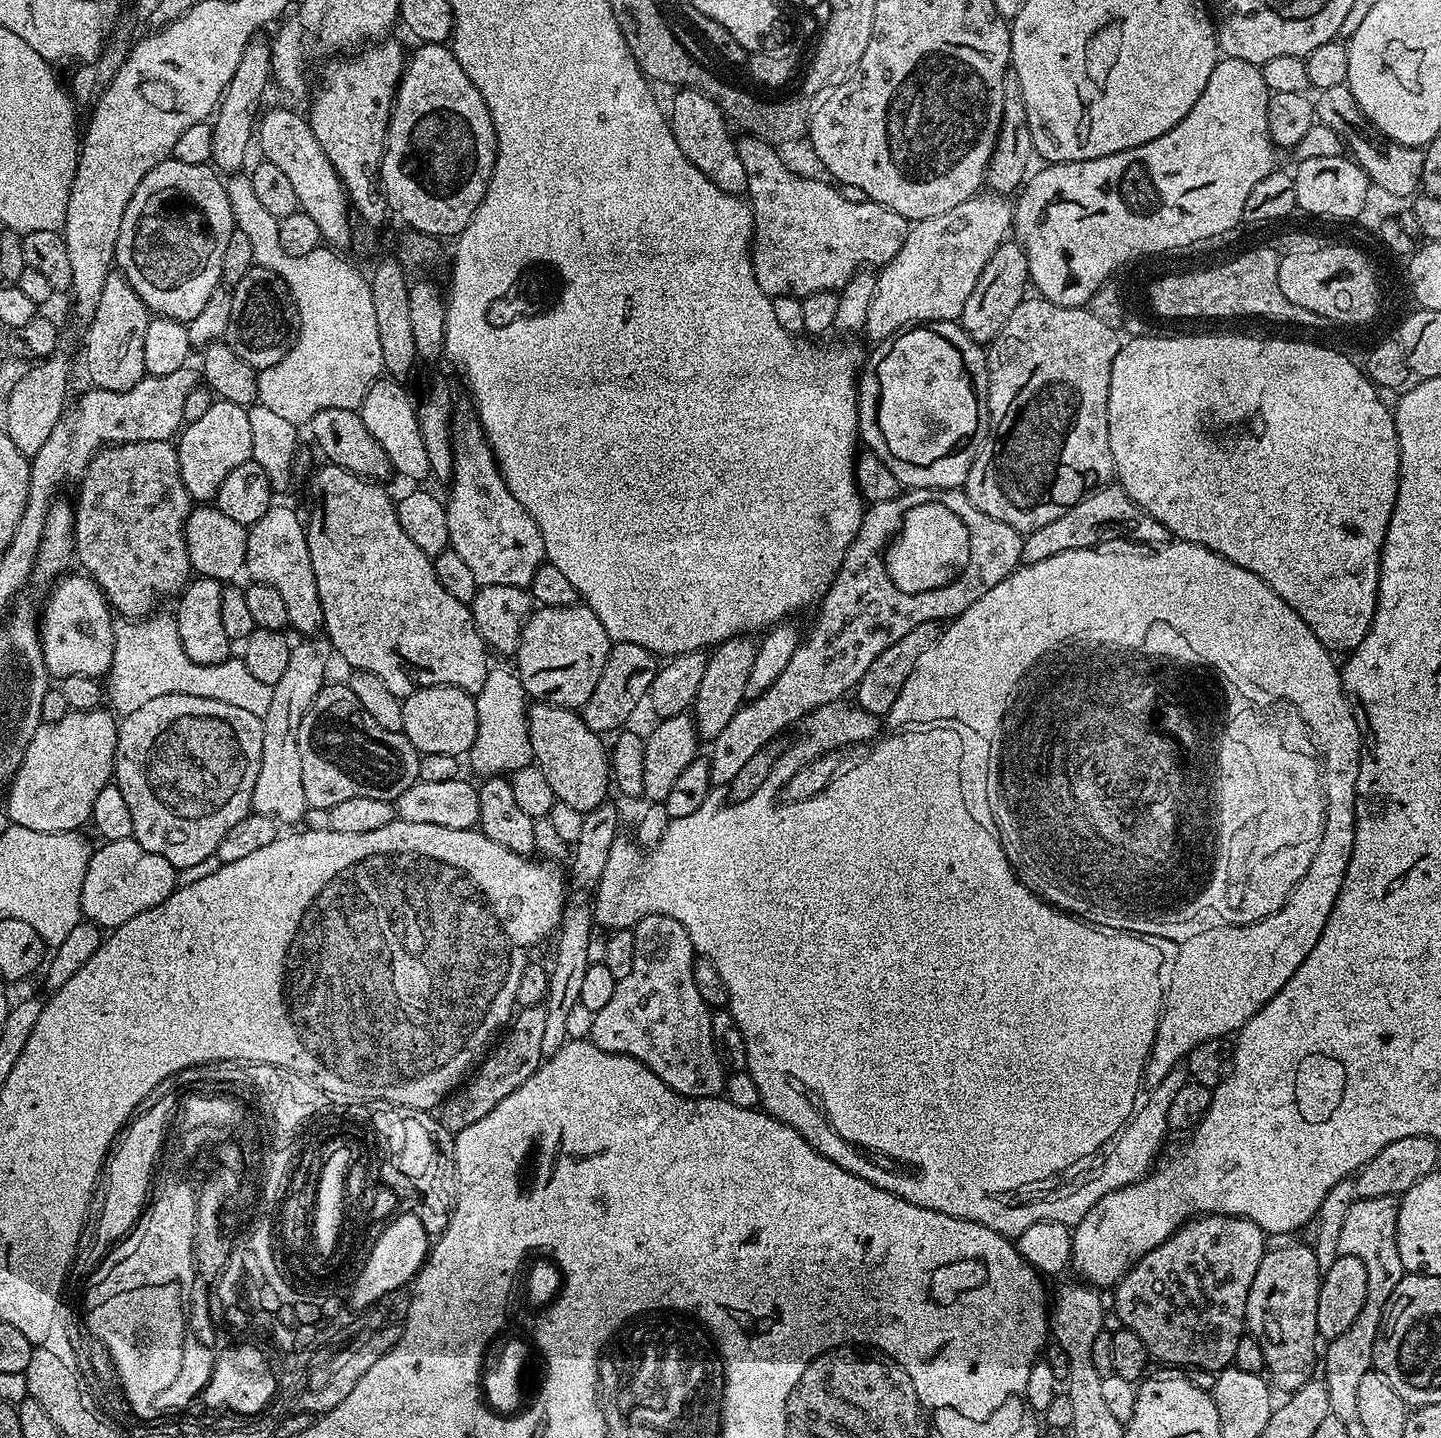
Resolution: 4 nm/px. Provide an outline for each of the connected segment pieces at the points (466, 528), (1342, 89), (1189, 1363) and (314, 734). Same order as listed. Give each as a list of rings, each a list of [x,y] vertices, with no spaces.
[[[475,418],[469,420],[457,419],[454,424],[454,451],[452,453],[452,479],[448,496],[446,495],[446,522],[450,526],[449,545],[467,563],[468,569],[474,573],[479,584],[490,586],[518,586],[528,588],[534,574],[545,563],[544,543],[542,534],[538,530],[538,522],[526,514],[526,506],[510,494],[500,472],[500,464],[488,444],[484,429],[480,421]]]
[[[1347,84],[1330,86],[1330,90],[1319,90],[1315,95],[1315,119],[1330,126],[1330,130],[1334,130],[1334,134],[1340,136],[1351,159],[1355,160],[1357,166],[1367,174],[1369,181],[1375,187],[1377,184],[1388,196],[1415,197],[1422,184],[1423,151],[1405,144],[1395,144],[1393,140],[1381,136],[1378,129],[1368,123],[1358,102],[1354,102],[1354,94],[1350,94]]]
[[[1208,1215],[1193,1217],[1161,1246],[1150,1250],[1115,1285],[1116,1316],[1123,1327],[1134,1330],[1153,1361],[1181,1364],[1181,1369],[1201,1368],[1220,1372],[1234,1361],[1234,1350],[1246,1334],[1246,1298],[1266,1251],[1266,1234],[1243,1216]]]
[[[325,683],[324,688],[310,702],[310,710],[306,710],[306,718],[302,718],[302,726],[298,726],[298,754],[302,758],[302,790],[306,790],[306,802],[309,809],[331,809],[338,802],[346,802],[349,798],[382,798],[396,801],[412,784],[420,780],[418,766],[421,753],[404,737],[403,732],[382,730],[366,710],[362,710],[362,702],[350,690],[347,683]]]

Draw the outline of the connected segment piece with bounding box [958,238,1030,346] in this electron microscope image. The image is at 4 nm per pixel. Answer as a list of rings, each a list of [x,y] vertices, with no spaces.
[[[1009,238],[998,246],[998,250],[994,250],[994,254],[990,254],[990,262],[986,262],[982,274],[978,274],[974,291],[970,298],[966,298],[966,306],[962,306],[958,321],[960,327],[981,346],[987,345],[1000,333],[1002,326],[1006,326],[1010,314],[1014,314],[1016,307],[1026,299],[1024,287],[1027,289],[1029,284],[1028,259],[1024,248],[1015,239]]]

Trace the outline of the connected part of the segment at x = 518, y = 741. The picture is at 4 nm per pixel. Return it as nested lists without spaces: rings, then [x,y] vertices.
[[[493,663],[486,674],[486,682],[482,682],[482,690],[475,693],[476,709],[478,710],[478,730],[474,738],[474,744],[466,753],[466,760],[472,763],[474,771],[480,778],[511,774],[517,768],[524,768],[533,763],[532,747],[530,746],[530,734],[528,733],[528,705],[526,693],[520,675],[516,673],[515,667],[504,664]]]

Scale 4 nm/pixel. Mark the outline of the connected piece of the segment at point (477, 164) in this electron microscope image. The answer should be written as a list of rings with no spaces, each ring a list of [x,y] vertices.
[[[421,43],[419,47],[420,49],[409,60],[407,57],[406,63],[403,65],[404,73],[400,79],[400,85],[396,87],[396,101],[392,107],[392,117],[388,123],[388,137],[382,154],[382,162],[380,163],[380,186],[391,215],[396,215],[402,223],[408,224],[404,226],[407,226],[411,231],[420,232],[424,236],[437,238],[452,236],[451,238],[456,238],[459,237],[462,230],[466,230],[474,210],[482,202],[482,198],[486,194],[488,183],[492,177],[494,162],[496,161],[494,122],[490,118],[490,110],[486,110],[486,102],[482,98],[482,94],[478,94],[474,82],[470,82],[470,78],[466,78],[466,70],[462,70],[462,62],[458,62],[458,58],[452,53],[451,47],[447,43]]]

